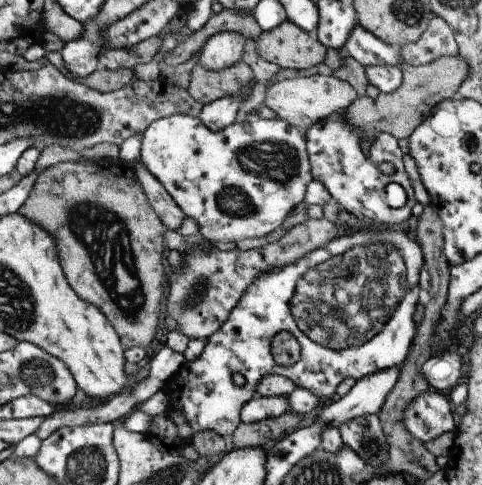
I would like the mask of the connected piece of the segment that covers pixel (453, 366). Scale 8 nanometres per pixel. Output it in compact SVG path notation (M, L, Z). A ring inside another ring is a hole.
M454 350L432 354L421 368L421 374L426 382L440 392L444 390L449 392L453 386L458 384L458 380L464 376L466 371L464 357Z

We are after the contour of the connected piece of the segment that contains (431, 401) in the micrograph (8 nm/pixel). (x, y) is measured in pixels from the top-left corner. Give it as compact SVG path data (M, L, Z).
M428 391L407 406L403 423L414 438L424 443L456 430L453 411L447 396Z

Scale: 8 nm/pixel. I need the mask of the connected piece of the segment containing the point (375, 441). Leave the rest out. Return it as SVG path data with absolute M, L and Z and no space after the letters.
M362 415L339 426L344 444L358 453L364 462L382 465L389 458L389 444L385 439L377 415Z

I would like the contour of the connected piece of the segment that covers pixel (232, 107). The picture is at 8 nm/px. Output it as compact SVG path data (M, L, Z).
M240 95L223 96L203 105L198 118L213 131L222 130L235 122L239 106L243 103Z

